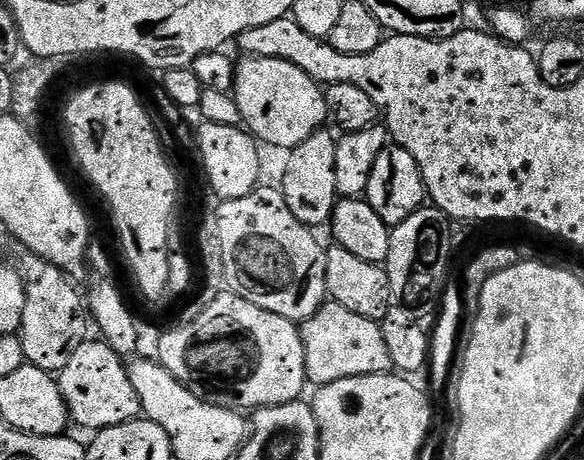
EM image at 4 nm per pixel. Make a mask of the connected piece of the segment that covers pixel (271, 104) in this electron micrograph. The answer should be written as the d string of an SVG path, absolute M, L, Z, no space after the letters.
M245 56L243 60L236 66L234 96L241 122L257 142L290 151L329 120L325 90L306 71L282 59Z

